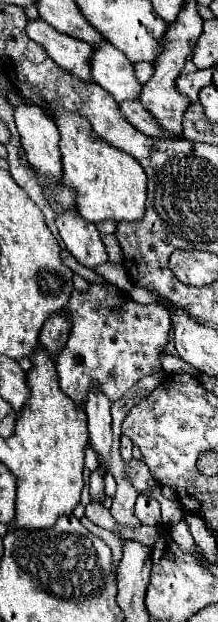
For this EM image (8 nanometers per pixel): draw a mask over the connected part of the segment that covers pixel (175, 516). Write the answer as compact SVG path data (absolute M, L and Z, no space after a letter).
M160 486L146 491L144 495L156 499L161 504L161 516L163 516L163 524L165 526L175 526L181 520L181 506L179 506L179 502L177 500L167 500L162 495Z

